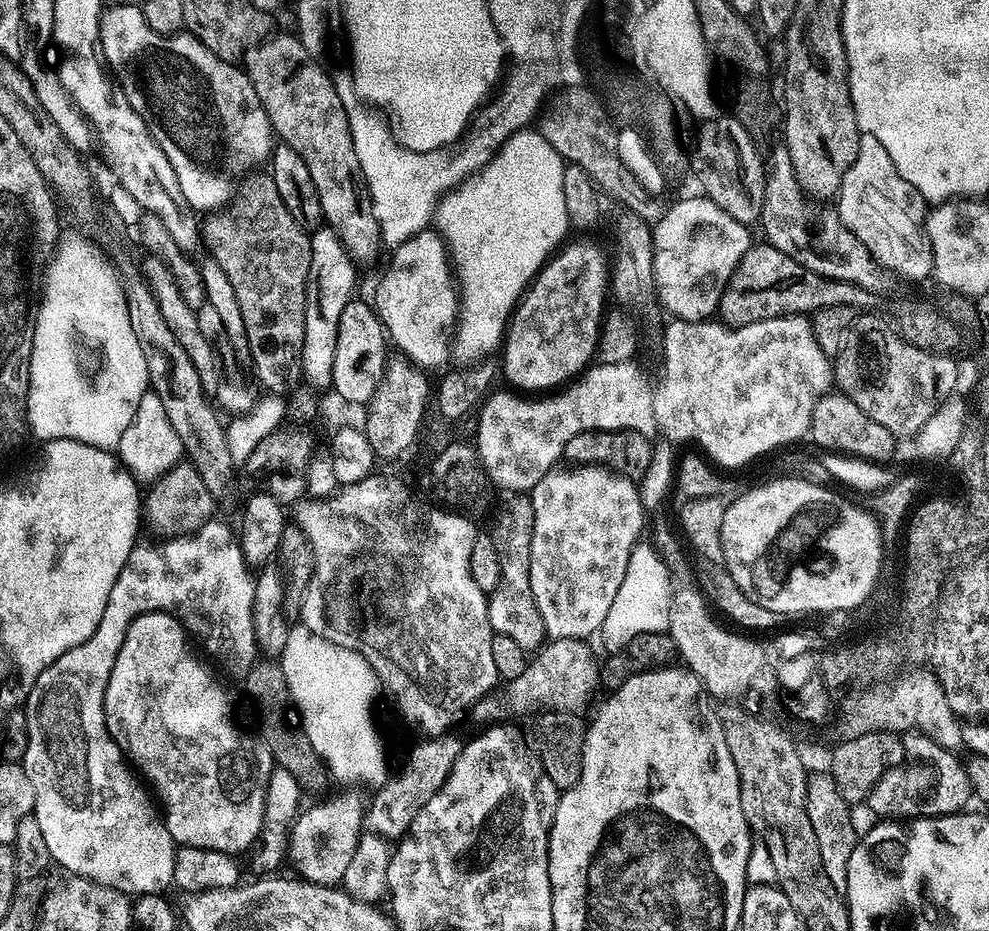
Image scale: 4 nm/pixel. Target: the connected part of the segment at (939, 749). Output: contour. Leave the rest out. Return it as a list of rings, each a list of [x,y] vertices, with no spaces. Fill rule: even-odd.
[[[910,731],[903,737],[904,750],[908,757],[906,763],[893,768],[876,783],[866,801],[867,807],[872,807],[880,818],[919,818],[921,816],[950,816],[965,807],[969,799],[973,799],[972,782],[968,777],[965,761],[960,761],[955,751],[948,751],[923,732]]]

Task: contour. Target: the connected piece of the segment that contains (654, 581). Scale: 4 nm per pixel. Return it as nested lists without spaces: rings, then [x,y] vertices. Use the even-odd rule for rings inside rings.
[[[637,542],[632,547],[630,562],[626,562],[626,575],[618,594],[614,594],[614,603],[606,613],[604,625],[600,627],[599,639],[604,639],[609,653],[622,650],[626,642],[638,638],[638,634],[647,632],[667,633],[670,609],[670,574],[663,560],[651,543]]]

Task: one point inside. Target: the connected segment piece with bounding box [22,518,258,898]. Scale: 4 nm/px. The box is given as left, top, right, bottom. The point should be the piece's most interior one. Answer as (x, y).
(98, 822)

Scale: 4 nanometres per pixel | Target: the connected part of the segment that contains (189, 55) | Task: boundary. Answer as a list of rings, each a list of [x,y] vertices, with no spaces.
[[[139,3],[111,8],[100,20],[104,58],[174,166],[189,208],[212,214],[231,205],[247,176],[259,164],[269,163],[274,147],[272,124],[247,72],[231,60],[218,58],[187,31],[164,36],[152,29]]]

